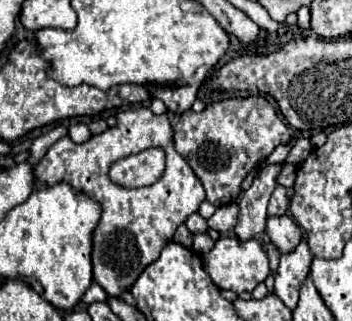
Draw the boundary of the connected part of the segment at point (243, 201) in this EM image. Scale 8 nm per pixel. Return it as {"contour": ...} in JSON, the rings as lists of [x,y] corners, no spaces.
{"contour":[[[267,166],[257,180],[253,180],[251,188],[241,194],[239,198],[239,222],[235,226],[235,236],[239,240],[259,238],[265,234],[267,228],[267,202],[271,192],[275,190],[277,182],[275,176],[279,174],[281,166]]]}

